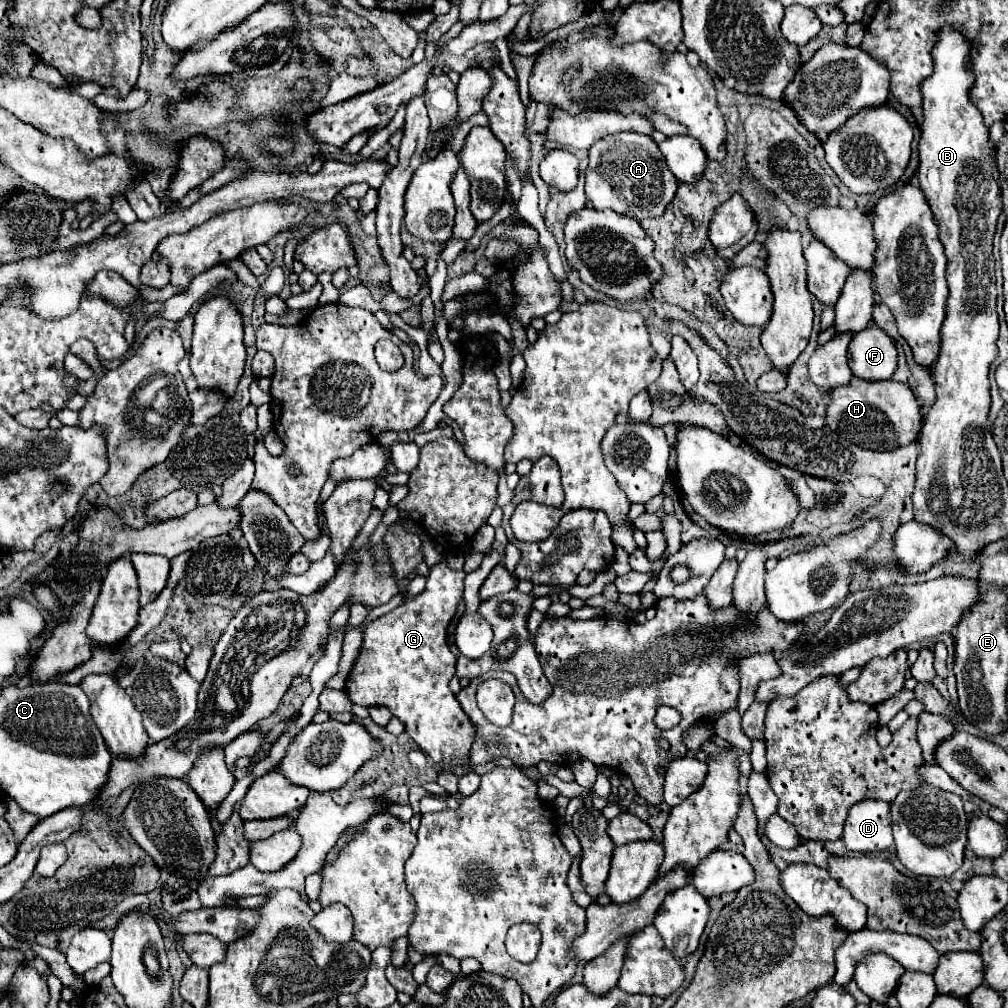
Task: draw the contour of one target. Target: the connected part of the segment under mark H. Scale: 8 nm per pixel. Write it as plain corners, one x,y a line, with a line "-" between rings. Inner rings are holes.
851,378
847,386
831,390
831,404
827,406
827,426
843,436
849,436
849,442
853,442
859,448
891,452
919,438
923,418
921,406
909,384
895,380
867,382

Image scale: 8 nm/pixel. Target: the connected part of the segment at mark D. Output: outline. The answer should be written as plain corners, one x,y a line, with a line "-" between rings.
879,800
857,802
845,822
843,842
851,852
883,852
893,846
889,804

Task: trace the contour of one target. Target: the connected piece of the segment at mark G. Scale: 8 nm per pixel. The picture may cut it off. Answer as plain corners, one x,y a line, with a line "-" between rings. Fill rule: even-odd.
439,562
429,568
427,586
421,594
405,600
401,606
391,610
389,614
373,620
365,628
363,642
349,678
347,678
347,696
359,706
385,706
407,726
407,734
419,744
419,748
433,758
437,764
449,766
467,766
471,744
475,742
477,728
475,722
463,712
455,694
449,688
449,680
455,674
455,656
447,644
447,626
455,614
455,608
463,596
463,570
451,570
447,562

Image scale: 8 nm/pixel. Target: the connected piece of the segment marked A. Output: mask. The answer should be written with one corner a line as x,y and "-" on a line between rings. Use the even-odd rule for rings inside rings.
619,132
597,140
589,148
589,166
585,170
585,194
595,210
615,210
619,214
641,218
663,216
665,206
673,200
677,178
667,168
661,150
647,134

